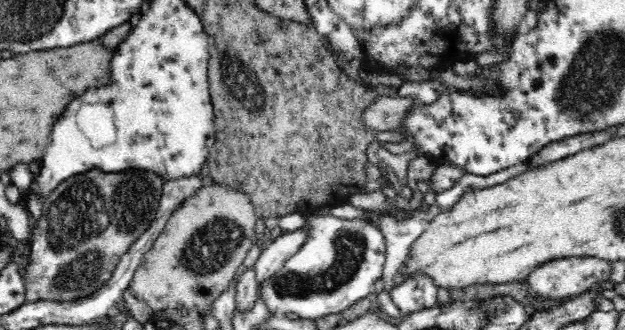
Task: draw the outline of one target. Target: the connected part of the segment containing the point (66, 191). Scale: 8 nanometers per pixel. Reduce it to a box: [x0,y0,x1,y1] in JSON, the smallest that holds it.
[23,168,164,302]

